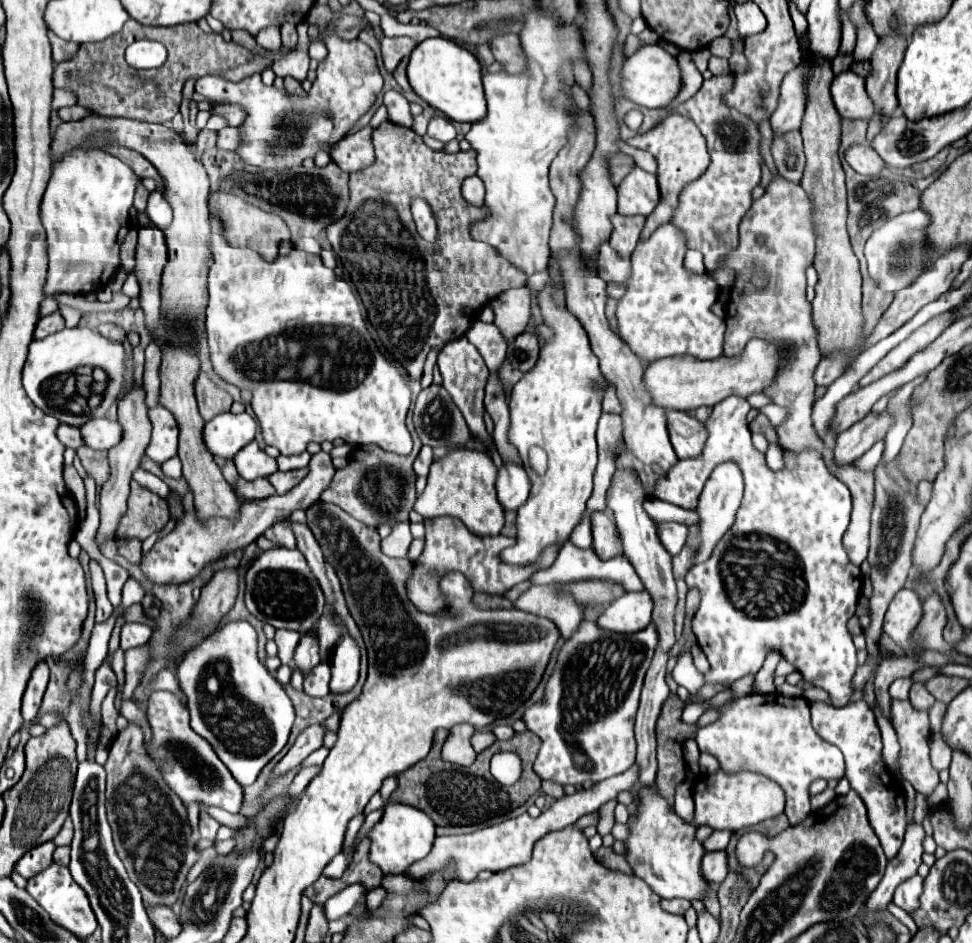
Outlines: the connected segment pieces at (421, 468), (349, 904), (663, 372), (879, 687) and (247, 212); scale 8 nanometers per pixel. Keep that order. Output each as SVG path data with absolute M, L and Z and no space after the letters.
M423 446L421 452L419 452L419 456L417 456L417 460L415 460L415 464L413 464L415 474L417 476L427 476L431 462L433 462L433 452L431 452L429 446Z
M359 882L349 884L341 892L337 892L337 896L331 896L331 900L327 900L323 904L327 920L339 920L341 916L349 914L355 906L359 906L363 902L363 898L365 898L365 886Z
M753 338L745 346L745 352L737 358L719 356L715 360L697 360L697 358L681 356L681 358L665 358L665 360L651 362L645 368L643 382L647 392L651 394L653 406L659 406L665 410L689 412L699 406L715 406L727 396L747 398L749 394L761 392L765 386L771 384L779 362L781 362L781 356L771 344L767 344L765 340Z
M883 656L875 668L875 696L883 708L883 714L889 716L891 696L887 688L893 680L901 676L911 676L917 670L917 662L909 656Z
M213 192L209 196L209 208L225 222L225 238L227 242L251 242L251 248L263 256L263 260L275 260L277 258L277 246L283 240L289 240L289 228L285 222L275 216L267 214L247 202L243 202L239 196L227 194L227 192Z

